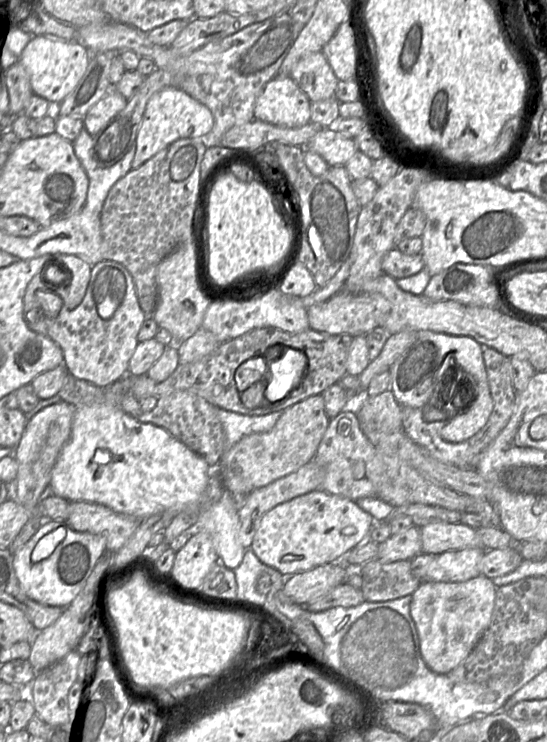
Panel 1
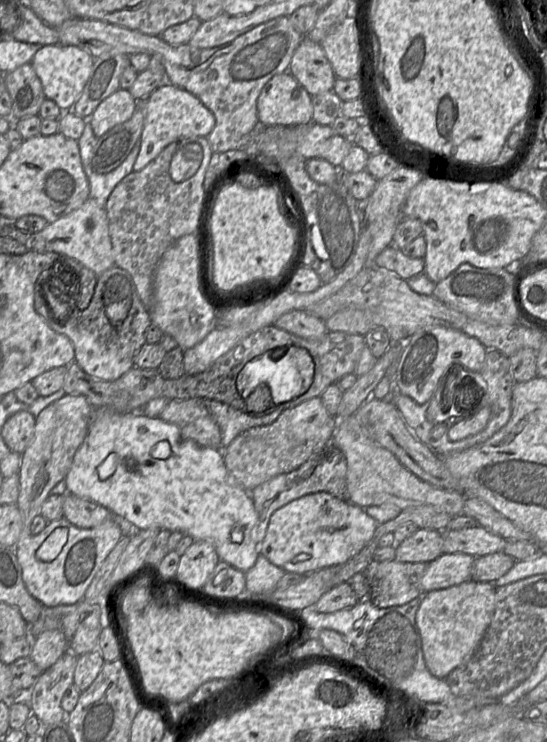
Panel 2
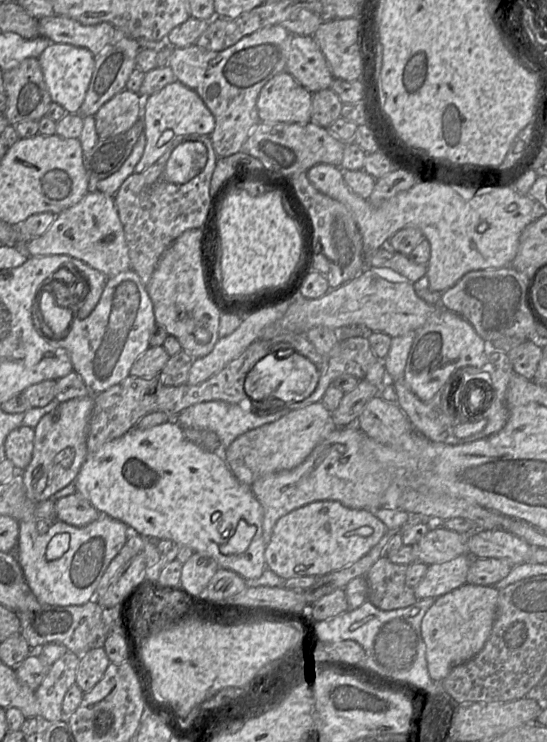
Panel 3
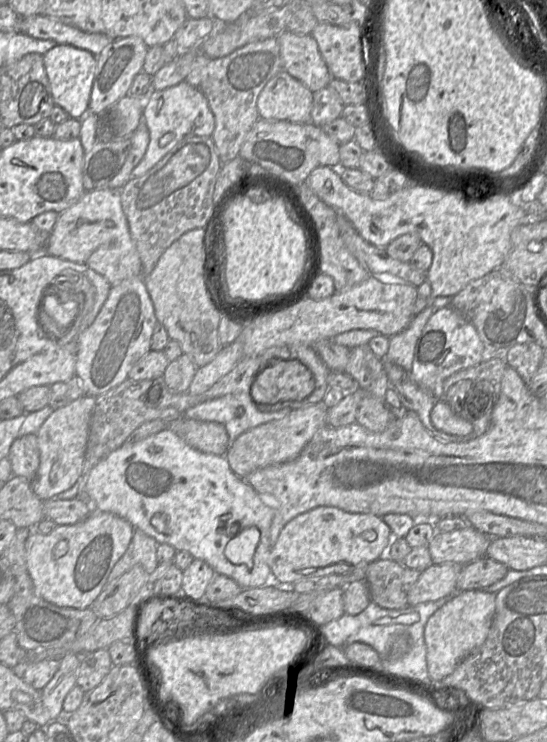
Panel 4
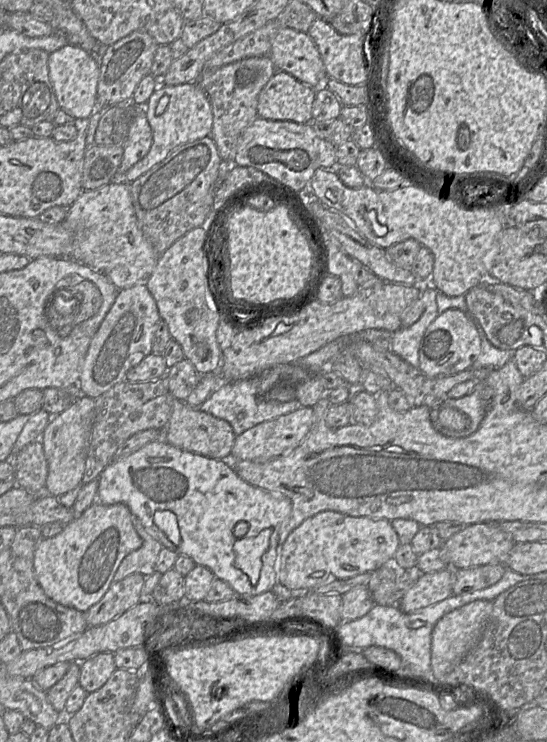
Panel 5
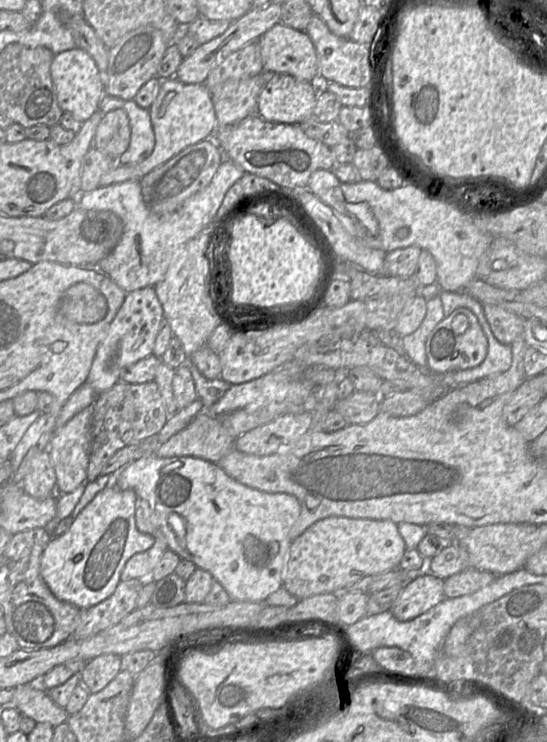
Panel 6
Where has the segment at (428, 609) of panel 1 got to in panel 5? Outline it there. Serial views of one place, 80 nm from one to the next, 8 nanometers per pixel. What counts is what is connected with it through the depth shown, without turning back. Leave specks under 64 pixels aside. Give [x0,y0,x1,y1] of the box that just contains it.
[431,600,493,679]

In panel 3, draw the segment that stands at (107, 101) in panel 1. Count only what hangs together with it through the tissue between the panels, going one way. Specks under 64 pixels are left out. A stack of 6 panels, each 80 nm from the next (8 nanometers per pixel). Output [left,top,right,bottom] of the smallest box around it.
[94,89,144,139]

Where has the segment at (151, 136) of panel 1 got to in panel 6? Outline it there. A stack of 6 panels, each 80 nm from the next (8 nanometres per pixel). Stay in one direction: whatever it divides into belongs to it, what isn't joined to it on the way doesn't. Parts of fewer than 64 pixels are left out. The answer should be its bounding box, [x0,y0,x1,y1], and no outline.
[101,77,217,187]

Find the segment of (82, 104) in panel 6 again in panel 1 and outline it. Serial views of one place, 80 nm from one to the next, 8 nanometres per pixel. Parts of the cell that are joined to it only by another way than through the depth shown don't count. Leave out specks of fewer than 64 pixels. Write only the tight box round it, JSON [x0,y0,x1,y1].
[19,37,89,105]

